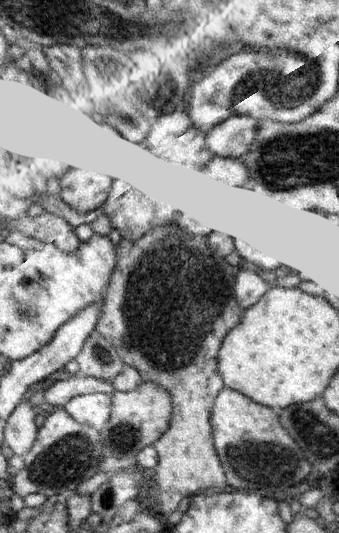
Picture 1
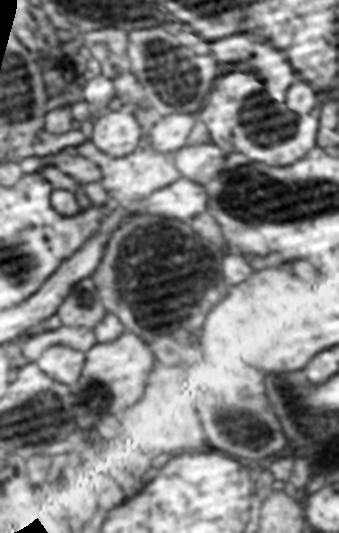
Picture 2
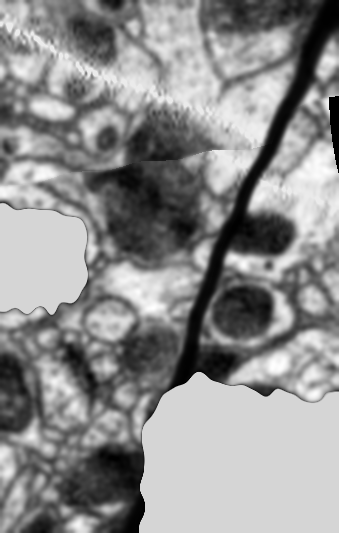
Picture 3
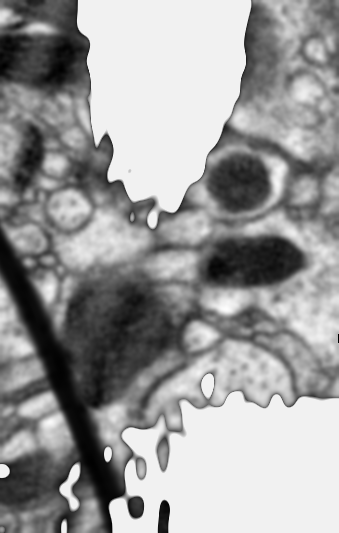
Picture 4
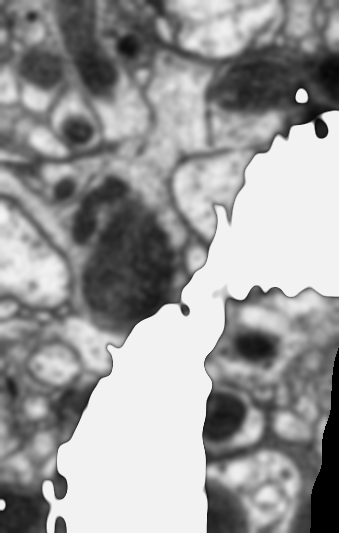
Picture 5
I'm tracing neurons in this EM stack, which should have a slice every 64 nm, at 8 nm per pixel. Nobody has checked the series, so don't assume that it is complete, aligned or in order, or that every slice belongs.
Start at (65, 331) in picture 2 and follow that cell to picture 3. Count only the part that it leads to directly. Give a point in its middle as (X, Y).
(43, 104)

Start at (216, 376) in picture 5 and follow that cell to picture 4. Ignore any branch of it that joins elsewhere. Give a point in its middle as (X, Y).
(189, 228)

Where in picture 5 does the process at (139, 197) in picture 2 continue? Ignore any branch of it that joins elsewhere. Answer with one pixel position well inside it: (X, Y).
(101, 350)

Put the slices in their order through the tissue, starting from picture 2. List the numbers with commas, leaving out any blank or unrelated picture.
2, 1, 4, 3, 5

